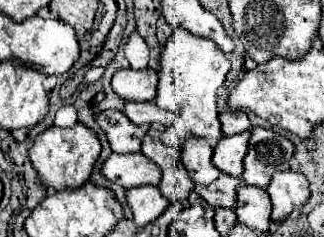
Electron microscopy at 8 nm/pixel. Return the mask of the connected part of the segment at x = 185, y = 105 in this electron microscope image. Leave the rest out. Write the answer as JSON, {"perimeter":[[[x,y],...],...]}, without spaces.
{"perimeter":[[[176,26],[172,30],[172,36],[162,52],[162,76],[158,82],[160,102],[170,100],[170,92],[174,92],[174,100],[180,104],[180,114],[174,122],[174,128],[178,132],[180,140],[186,138],[204,138],[204,140],[222,140],[222,128],[218,120],[218,110],[216,110],[216,92],[224,84],[226,74],[230,70],[230,62],[224,52],[218,52],[210,40],[202,40],[198,36],[190,36],[184,28]]]}

